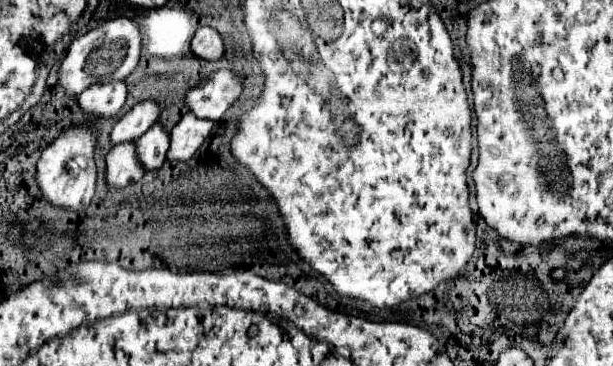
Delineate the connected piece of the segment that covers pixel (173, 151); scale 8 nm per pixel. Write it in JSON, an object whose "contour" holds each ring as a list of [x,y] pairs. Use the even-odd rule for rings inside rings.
{"contour":[[[191,113],[183,115],[181,121],[171,129],[171,147],[167,153],[169,161],[187,161],[203,145],[215,127],[209,119],[199,119]]]}

